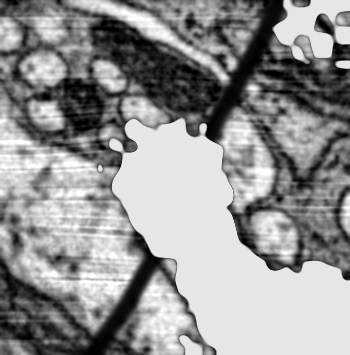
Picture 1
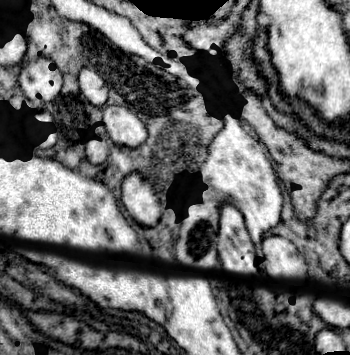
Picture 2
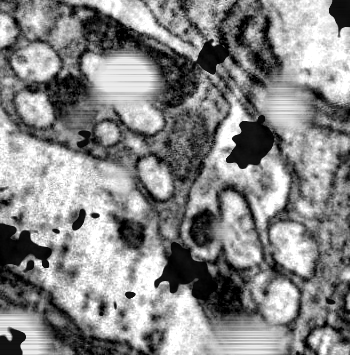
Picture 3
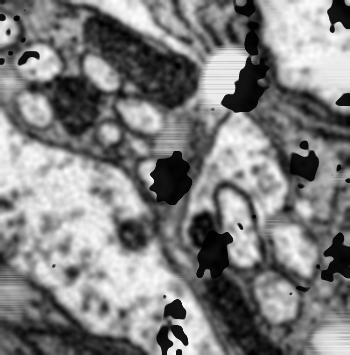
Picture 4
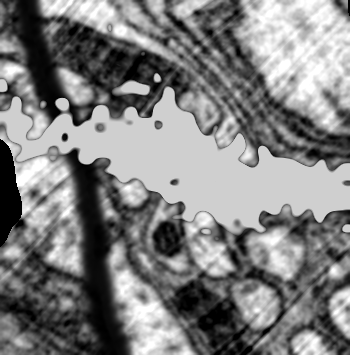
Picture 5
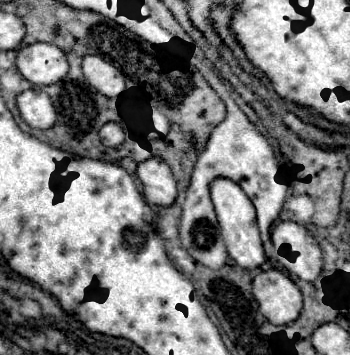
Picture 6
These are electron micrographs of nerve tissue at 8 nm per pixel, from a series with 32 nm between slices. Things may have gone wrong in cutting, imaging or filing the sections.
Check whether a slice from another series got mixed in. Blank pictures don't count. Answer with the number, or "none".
none

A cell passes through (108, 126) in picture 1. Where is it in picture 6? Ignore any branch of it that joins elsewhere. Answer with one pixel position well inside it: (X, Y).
(112, 135)

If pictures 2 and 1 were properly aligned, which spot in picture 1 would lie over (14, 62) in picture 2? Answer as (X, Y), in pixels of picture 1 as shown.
(14, 51)

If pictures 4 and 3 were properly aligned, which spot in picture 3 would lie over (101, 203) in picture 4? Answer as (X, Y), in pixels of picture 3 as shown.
(101, 203)

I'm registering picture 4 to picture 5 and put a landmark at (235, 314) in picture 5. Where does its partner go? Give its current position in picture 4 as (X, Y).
(255, 306)

